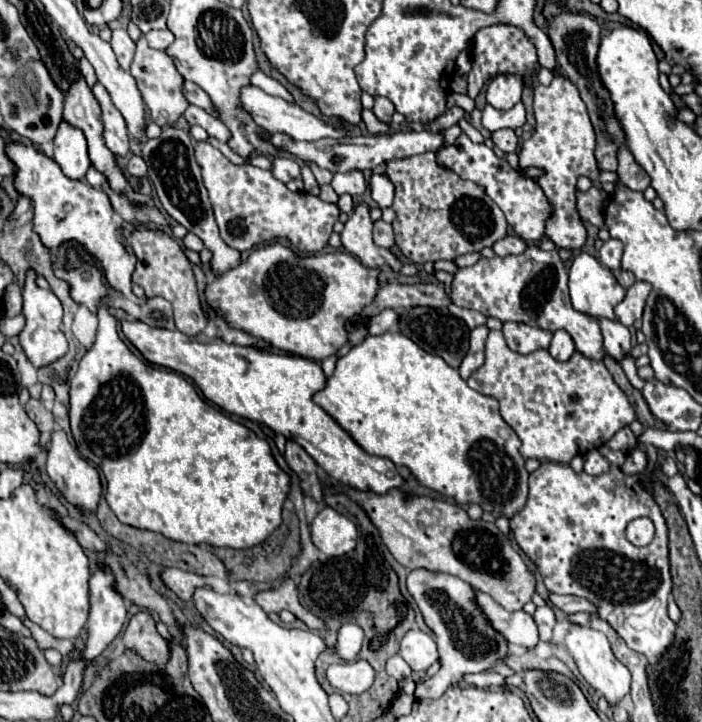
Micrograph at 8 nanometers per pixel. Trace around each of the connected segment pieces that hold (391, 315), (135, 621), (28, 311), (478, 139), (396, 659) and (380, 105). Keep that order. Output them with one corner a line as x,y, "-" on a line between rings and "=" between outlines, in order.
383,310
381,314
371,318
369,334
383,334
383,332
395,330
395,328
397,328
397,312
395,310
=
137,612
121,638
123,646
141,654
149,664
155,664
157,668
165,668
165,662
169,660
169,642
161,638
161,634
155,628
155,620
149,612
=
29,272
27,280
25,280
23,314
27,318
27,324
25,324
23,332
19,334
19,344
21,344
27,360
35,368
43,368
43,366
49,366
49,364
57,362
59,358
63,358
67,354
67,338
61,332
63,308
61,308
61,302
57,300
57,296
51,290
41,290
35,284
35,272
=
465,118
459,122
459,126
461,126
461,130
469,136
473,143
484,143
485,138
481,136
481,132
479,132
479,130
475,130
475,128
465,120
=
395,654
393,658
389,658
387,660
387,674
389,676
393,676
395,680
403,680
403,678
409,678
411,676
411,668
409,668
409,664
399,656
399,654
=
377,96
375,98
375,104
373,104
373,114
381,120
381,122
385,122
385,124
391,124
391,116
393,116
393,112
395,112
395,108
393,108
393,104
387,100
387,98
381,98
381,96

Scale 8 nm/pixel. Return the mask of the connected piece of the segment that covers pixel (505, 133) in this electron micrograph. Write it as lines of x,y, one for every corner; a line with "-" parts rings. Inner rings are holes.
497,130
497,132
491,134
491,138
493,138
495,146
501,148
503,152
515,152
517,150
519,140
517,140
517,136
515,136
513,130

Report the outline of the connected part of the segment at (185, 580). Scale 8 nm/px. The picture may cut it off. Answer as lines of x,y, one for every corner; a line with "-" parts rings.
165,568
165,570
159,574
159,578
163,580
163,584
165,584
169,590
173,590
173,592
175,592
181,600
185,600
185,602
191,600
195,588
201,588
201,586
207,588
207,584
203,584
201,576
197,576
197,574
193,574
193,572
179,570
179,568

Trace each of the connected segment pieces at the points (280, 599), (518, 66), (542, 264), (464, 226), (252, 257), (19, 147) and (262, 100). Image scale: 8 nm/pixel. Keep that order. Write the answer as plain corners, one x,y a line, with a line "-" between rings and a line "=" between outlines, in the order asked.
287,578
279,588
275,588
275,590
267,590
267,592
259,592
257,596
255,596
255,602
267,612
267,614
271,614
271,612
281,612
281,610
289,610
289,612
293,612
299,620
303,620
311,630
321,630
325,624
317,618
317,616
313,616
313,614
309,614
301,604
299,604
299,598
297,598
297,588
295,588
295,584
293,584
293,580
291,578
=
509,24
487,26
485,30
479,30
475,34
471,72
467,76
467,84
469,84
467,94
469,94
469,98
475,98
479,94
479,90
487,84
487,80
497,76
497,74
511,72
511,74
521,74
521,76
525,76
529,80
531,74
537,72
537,70
539,70
539,62
537,62
535,46
525,36
523,30
517,30
517,26
509,26
=
529,244
525,252
517,256
493,256
481,258
469,268
459,268
451,282
451,302
463,308
477,310
485,316
499,318
501,322
525,322
543,330
567,330
581,354
587,358
603,360
603,336
599,320
589,318
573,310
567,288
567,268
561,262
557,250
545,252
537,244
=
435,152
391,160
387,162
387,174
395,186
395,244
411,262
425,264
435,260
455,260
459,254
479,252
507,236
509,224
501,208
485,196
485,190
475,182
461,180
451,170
437,166
=
281,242
265,244
255,248
239,266
215,276
205,288
205,302
209,308
219,310
221,318
229,328
241,330
253,338
261,338
271,348
277,348
287,354
297,354
321,362
323,358
337,352
347,342
345,322
357,316
369,302
373,302
379,282
379,270
365,268
349,252
321,252
313,256
299,256
289,246
=
21,142
7,144
7,156
17,166
15,188
19,194
25,194
33,200
33,224
35,232
41,236
41,242
53,250
61,242
77,240
85,246
89,254
93,254
105,272
105,280
115,290
123,292
127,298
135,298
131,292
131,274
135,270
135,256
131,256
123,242
117,240
113,222
113,206
105,192
91,190
81,180
69,180
55,160
37,152
33,146
25,146
=
245,86
241,90
241,104
243,108
253,116
253,120
263,126
265,130
269,132
281,132
281,134
287,134
291,140
295,142
317,142
321,138
345,138
347,136
347,128
345,124
341,122
335,122
335,124
329,124
309,112
305,112
303,108
299,108
297,104
289,104
285,102
283,98
275,98
275,96
269,96
265,94
261,88
257,86

